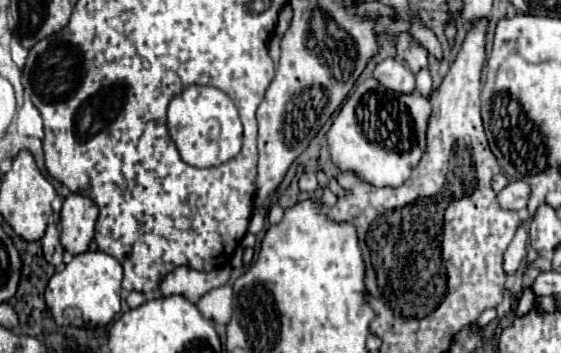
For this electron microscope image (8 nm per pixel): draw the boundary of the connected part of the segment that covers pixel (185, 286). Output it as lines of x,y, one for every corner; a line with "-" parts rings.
178,266
176,272
170,272
162,280
160,288
162,288
164,296
180,294
180,296
188,298
190,302
198,302
208,290
224,286
230,278
230,270
232,270
230,266
224,266
224,268
216,268
212,272
198,272
188,266

